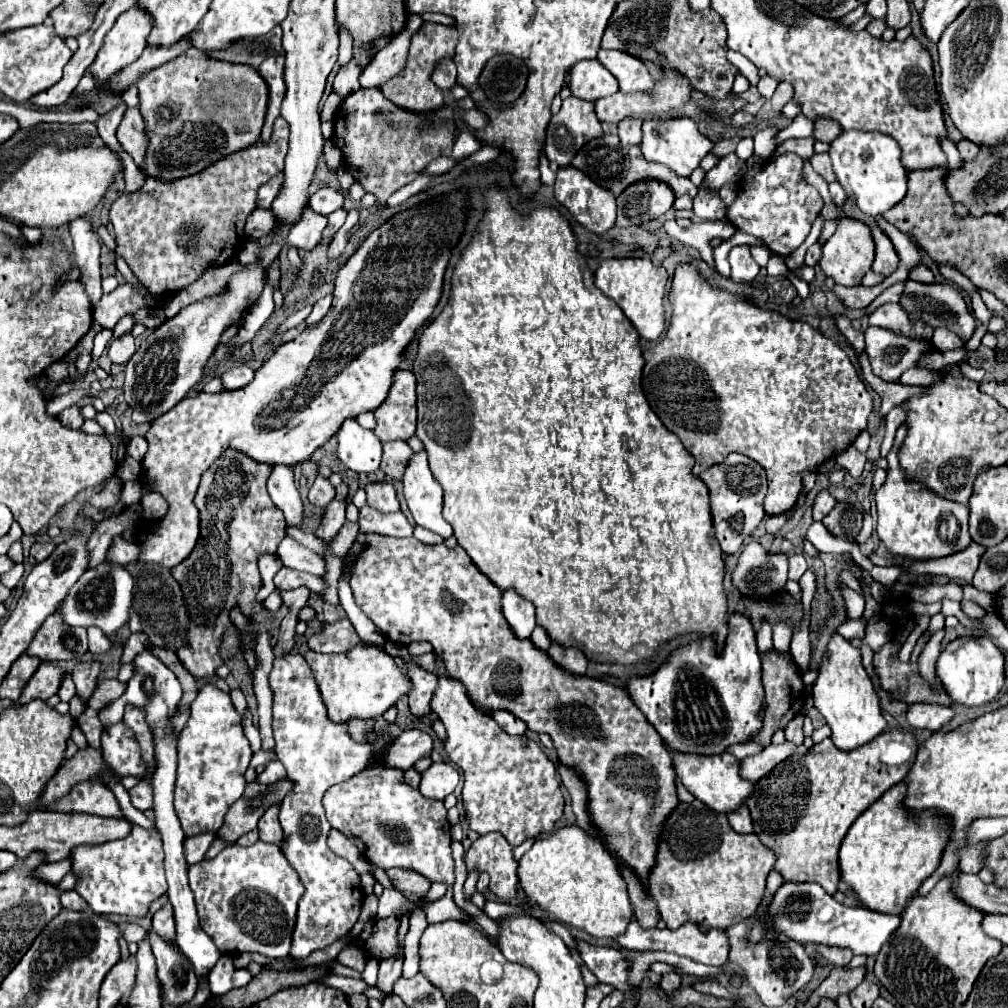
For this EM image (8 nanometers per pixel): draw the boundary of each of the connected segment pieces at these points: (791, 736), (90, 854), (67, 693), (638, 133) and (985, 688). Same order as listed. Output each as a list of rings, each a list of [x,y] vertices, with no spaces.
[[[798,714],[798,716],[786,726],[786,730],[784,730],[786,740],[788,740],[788,742],[794,742],[794,744],[798,744],[798,746],[804,742],[804,736],[802,736],[802,720],[804,720],[804,716]]]
[[[134,826],[132,834],[122,840],[74,848],[72,870],[78,878],[74,890],[96,914],[144,916],[150,904],[166,892],[166,878],[162,872],[162,840],[158,840],[158,832],[144,830],[140,826]]]
[[[66,674],[62,678],[62,684],[60,684],[60,690],[58,690],[58,696],[62,702],[68,702],[72,696],[76,694],[76,688],[74,688],[74,682],[72,682],[72,676]]]
[[[624,118],[618,124],[618,138],[622,142],[622,148],[630,148],[630,146],[638,146],[640,138],[642,138],[642,120],[640,118]]]
[[[960,636],[940,652],[936,674],[952,702],[980,706],[994,700],[1004,684],[1004,654],[988,636]]]

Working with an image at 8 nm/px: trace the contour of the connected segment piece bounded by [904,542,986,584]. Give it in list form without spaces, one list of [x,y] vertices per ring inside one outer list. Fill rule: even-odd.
[[[972,542],[964,552],[958,552],[952,558],[930,560],[930,564],[904,564],[904,566],[908,568],[910,576],[912,574],[942,574],[942,576],[960,578],[964,582],[968,580],[968,584],[972,584],[982,552],[986,552],[986,548]]]

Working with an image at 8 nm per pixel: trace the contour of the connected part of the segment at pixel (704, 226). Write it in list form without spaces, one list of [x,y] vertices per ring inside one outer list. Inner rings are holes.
[[[668,220],[664,224],[664,230],[670,238],[678,240],[680,244],[694,246],[710,266],[714,266],[714,262],[712,262],[712,246],[708,244],[708,240],[712,240],[712,238],[726,240],[736,232],[736,228],[732,228],[726,220],[720,220],[720,222],[700,222],[700,220],[696,220],[692,224],[692,228],[688,228],[688,230],[682,230],[676,224],[676,220]]]

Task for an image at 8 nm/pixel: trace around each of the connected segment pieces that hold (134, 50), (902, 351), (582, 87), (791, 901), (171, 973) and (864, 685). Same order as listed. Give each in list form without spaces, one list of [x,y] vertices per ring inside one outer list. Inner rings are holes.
[[[134,4],[128,12],[118,16],[114,28],[106,34],[106,40],[94,64],[90,66],[98,84],[106,82],[108,76],[132,64],[142,54],[152,24],[152,16],[138,4]]]
[[[878,326],[866,330],[866,354],[872,370],[886,382],[898,382],[904,370],[916,368],[920,358],[932,352],[932,342],[922,338],[908,338]]]
[[[582,60],[572,68],[572,80],[568,84],[572,94],[582,100],[598,100],[618,92],[618,80],[602,68],[598,60]]]
[[[782,884],[780,890],[774,894],[774,900],[768,908],[770,924],[780,932],[786,932],[792,940],[802,944],[830,944],[830,946],[844,946],[854,954],[876,956],[880,948],[888,942],[892,932],[900,926],[900,916],[874,912],[870,908],[850,908],[838,904],[822,886],[818,884]]]
[[[150,932],[150,944],[158,964],[158,978],[164,988],[164,1004],[180,1006],[190,1002],[196,994],[198,980],[194,980],[194,970],[186,964],[186,958],[178,948],[170,948],[160,936],[154,936],[154,932]]]
[[[834,634],[828,644],[828,656],[820,664],[820,674],[814,682],[814,706],[826,718],[832,730],[832,742],[840,750],[856,750],[886,730],[878,692],[862,666],[860,648],[854,648],[840,634]]]

